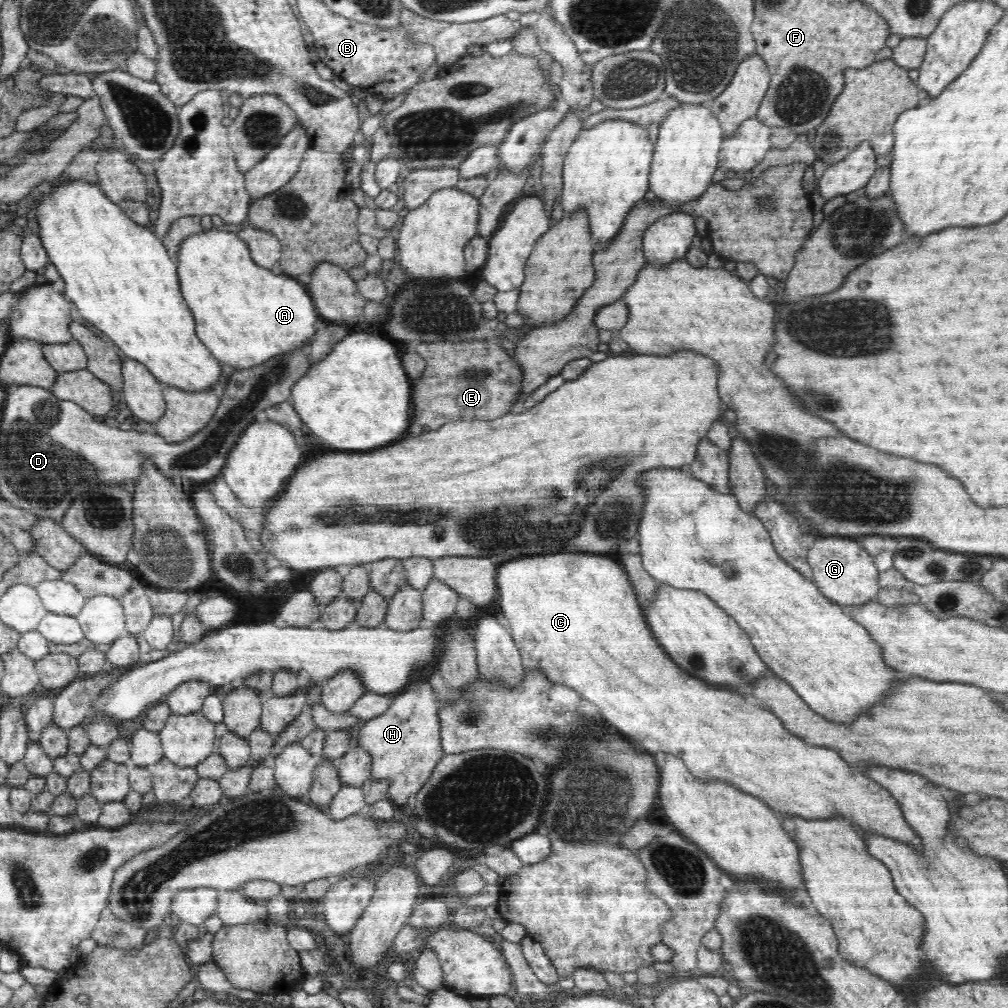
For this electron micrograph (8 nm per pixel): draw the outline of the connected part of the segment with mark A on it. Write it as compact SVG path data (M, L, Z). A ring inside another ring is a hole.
M212 228L203 230L199 233L192 233L187 236L180 244L177 250L176 262L178 264L178 280L180 290L184 300L188 303L189 309L192 311L195 320L195 333L197 337L206 345L206 348L221 363L230 364L234 369L249 369L256 365L270 360L272 357L278 357L288 351L299 349L309 338L314 336L314 323L316 320L322 320L317 313L312 297L308 294L303 280L288 277L284 274L276 276L270 269L264 269L257 266L250 256L248 245L234 232L225 231L222 228Z

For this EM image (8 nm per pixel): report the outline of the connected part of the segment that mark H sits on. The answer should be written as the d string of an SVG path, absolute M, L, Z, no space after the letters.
M429 675L418 676L408 682L406 690L393 697L383 713L367 720L358 733L358 746L372 756L372 779L390 779L388 798L401 808L422 788L444 756L438 718L440 703L437 698L429 684Z

